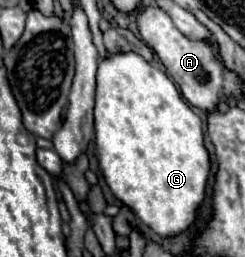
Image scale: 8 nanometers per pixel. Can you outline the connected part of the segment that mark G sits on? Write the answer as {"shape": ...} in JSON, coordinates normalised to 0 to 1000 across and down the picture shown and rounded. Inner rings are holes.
{"shape":[[[547,202],[449,210],[400,249],[384,475],[400,623],[457,755],[539,809],[539,825],[661,926],[702,926],[767,895],[800,864],[808,809],[833,778],[857,677],[857,599],[833,568],[824,467],[743,389],[702,311]]]}

